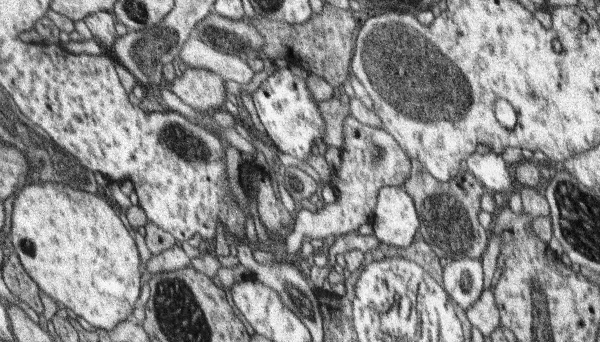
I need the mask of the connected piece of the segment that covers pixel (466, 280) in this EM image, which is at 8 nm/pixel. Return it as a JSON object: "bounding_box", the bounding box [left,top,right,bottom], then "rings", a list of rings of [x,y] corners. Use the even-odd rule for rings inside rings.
{"bounding_box":[443,258,484,311],"rings":[[[465,258],[448,262],[443,268],[443,288],[450,300],[467,311],[484,291],[483,268],[480,259]]]}

